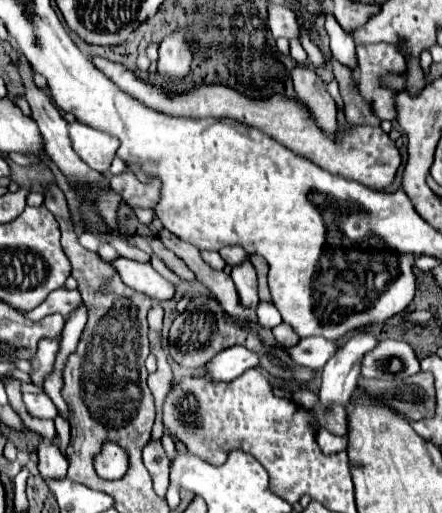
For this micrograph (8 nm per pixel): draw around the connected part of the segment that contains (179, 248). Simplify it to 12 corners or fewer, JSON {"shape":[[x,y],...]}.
{"shape":[[168,230],[158,236],[168,250],[220,300],[236,324],[256,320],[256,308],[240,302],[232,278],[210,268],[196,246]]}

